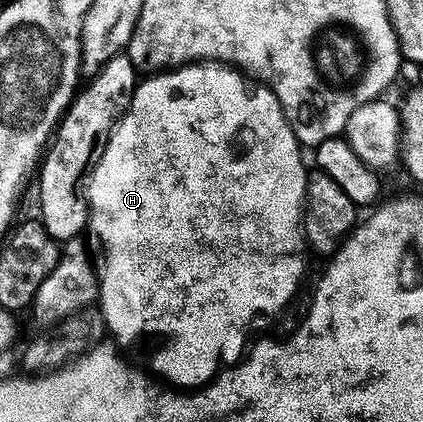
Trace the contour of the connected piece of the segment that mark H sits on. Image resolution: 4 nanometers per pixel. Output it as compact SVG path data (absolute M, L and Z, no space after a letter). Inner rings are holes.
M204 61L151 73L146 78L144 83L142 80L136 86L126 113L111 131L109 141L85 183L89 231L99 238L103 246L103 263L101 259L98 268L97 306L103 311L106 330L119 339L131 339L134 335L164 335L167 344L157 348L151 359L151 367L156 371L154 374L172 388L198 389L207 386L224 365L240 362L249 343L247 334L251 327L263 327L270 319L277 318L294 297L299 278L303 275L303 208L307 198L309 167L303 164L299 138L293 133L275 94L244 72L230 65ZM227 147L236 148L238 153L231 155Z

